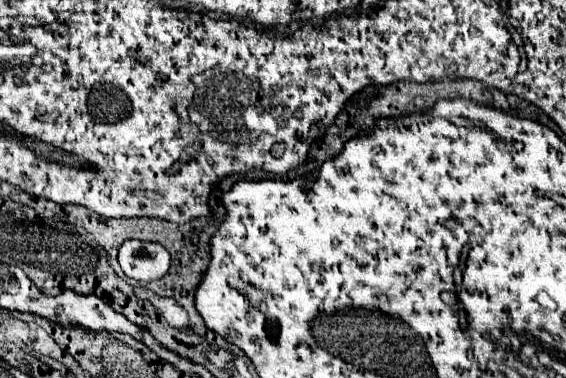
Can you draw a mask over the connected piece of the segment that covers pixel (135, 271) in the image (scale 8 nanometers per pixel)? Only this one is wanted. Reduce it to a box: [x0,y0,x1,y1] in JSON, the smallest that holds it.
[118,240,170,282]

